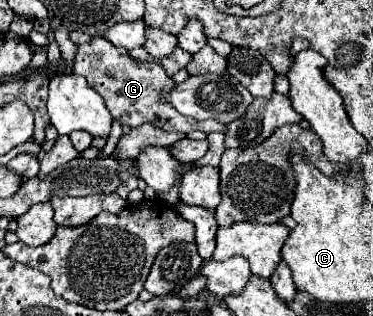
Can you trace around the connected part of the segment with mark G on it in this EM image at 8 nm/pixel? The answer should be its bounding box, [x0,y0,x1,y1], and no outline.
[73,38,227,134]

